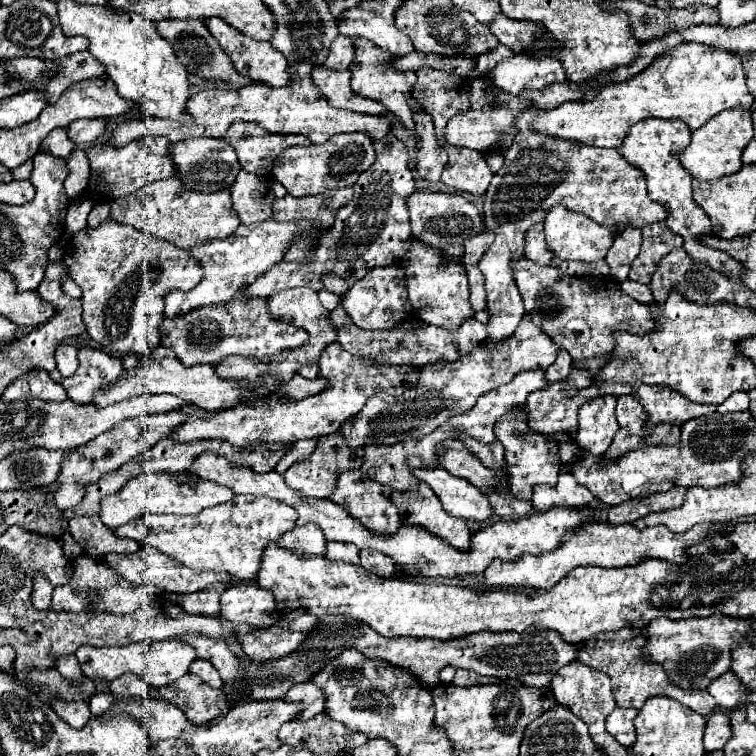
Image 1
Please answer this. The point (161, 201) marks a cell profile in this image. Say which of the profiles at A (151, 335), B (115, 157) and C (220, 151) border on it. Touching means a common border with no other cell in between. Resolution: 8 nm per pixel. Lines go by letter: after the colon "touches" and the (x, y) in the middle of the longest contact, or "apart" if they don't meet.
A: touches (149, 234)
B: touches (143, 186)
C: touches (198, 191)

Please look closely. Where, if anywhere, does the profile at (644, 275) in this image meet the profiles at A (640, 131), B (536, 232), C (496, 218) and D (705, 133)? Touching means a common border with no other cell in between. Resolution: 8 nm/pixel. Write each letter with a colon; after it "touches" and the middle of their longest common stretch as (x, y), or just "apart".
A: touches (674, 232)
B: apart
C: touches (652, 224)
D: apart

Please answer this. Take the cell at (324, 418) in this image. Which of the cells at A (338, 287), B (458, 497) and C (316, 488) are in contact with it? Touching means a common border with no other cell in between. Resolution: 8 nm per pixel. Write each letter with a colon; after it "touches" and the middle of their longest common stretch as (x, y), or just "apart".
A: apart
B: apart
C: touches (328, 434)

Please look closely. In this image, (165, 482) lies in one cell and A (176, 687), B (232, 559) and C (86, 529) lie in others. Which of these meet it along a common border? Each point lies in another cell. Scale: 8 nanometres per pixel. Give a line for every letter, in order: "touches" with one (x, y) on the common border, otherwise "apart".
A: apart
B: touches (173, 513)
C: touches (104, 523)

